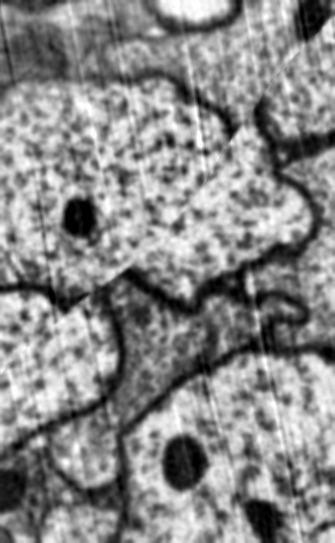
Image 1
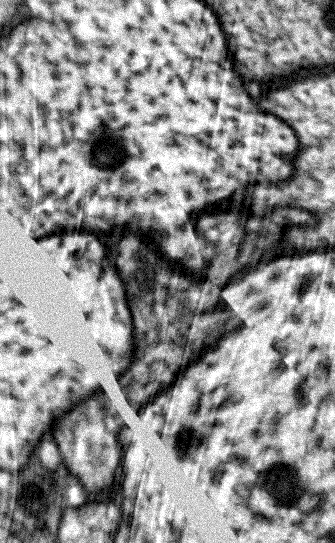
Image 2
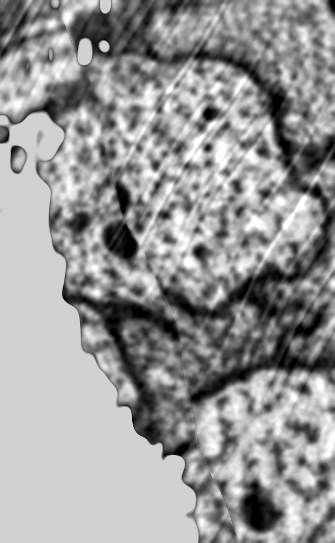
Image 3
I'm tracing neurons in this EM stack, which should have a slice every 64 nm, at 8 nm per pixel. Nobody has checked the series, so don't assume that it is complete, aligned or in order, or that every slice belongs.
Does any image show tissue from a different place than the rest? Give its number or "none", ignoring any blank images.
none

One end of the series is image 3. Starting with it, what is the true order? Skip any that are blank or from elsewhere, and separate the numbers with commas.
3, 2, 1

